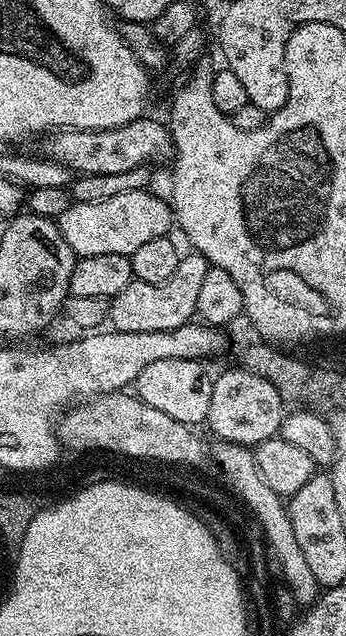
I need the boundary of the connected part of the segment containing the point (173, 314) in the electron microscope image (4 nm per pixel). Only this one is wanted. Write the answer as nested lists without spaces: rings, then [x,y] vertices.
[[[191,251],[180,256],[177,271],[165,283],[141,283],[132,279],[117,296],[109,301],[109,325],[116,333],[121,331],[167,331],[186,325],[196,316],[197,294],[205,271],[209,268],[204,257]]]

